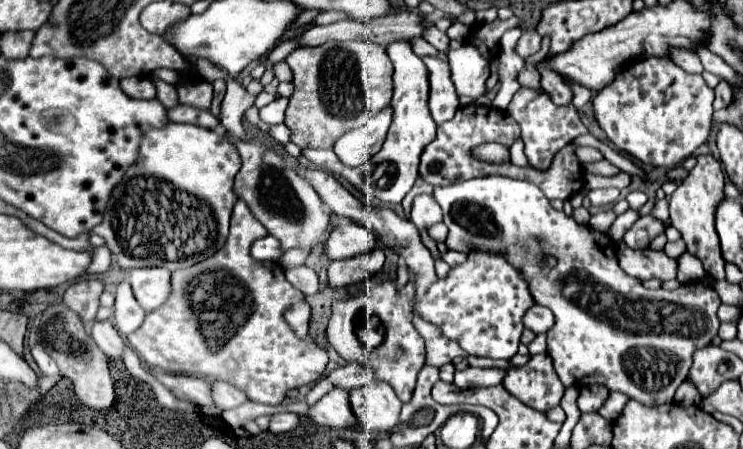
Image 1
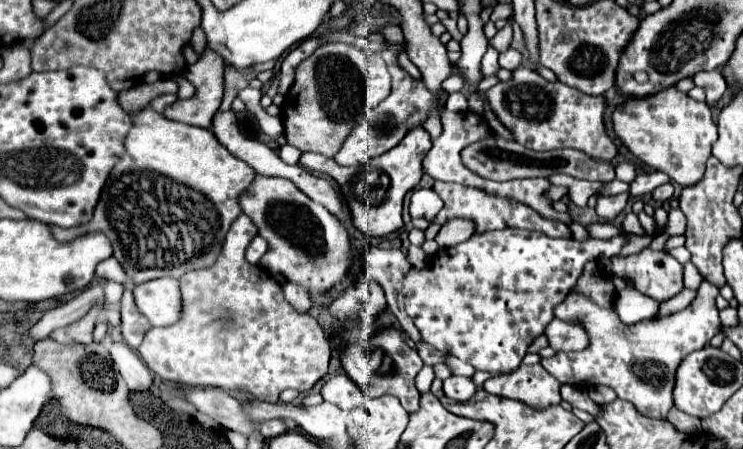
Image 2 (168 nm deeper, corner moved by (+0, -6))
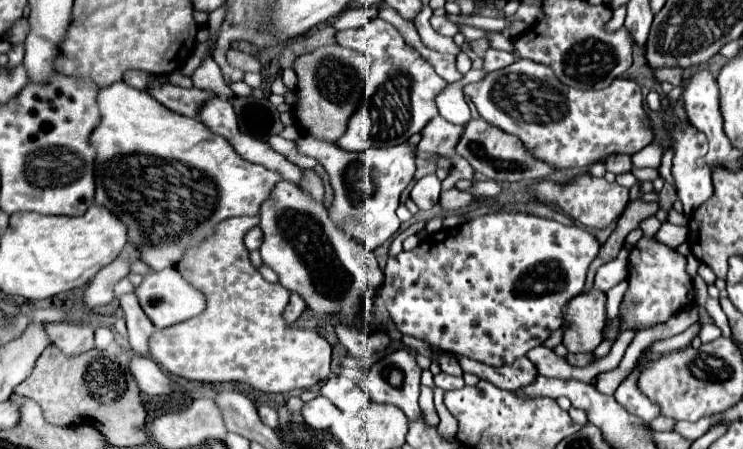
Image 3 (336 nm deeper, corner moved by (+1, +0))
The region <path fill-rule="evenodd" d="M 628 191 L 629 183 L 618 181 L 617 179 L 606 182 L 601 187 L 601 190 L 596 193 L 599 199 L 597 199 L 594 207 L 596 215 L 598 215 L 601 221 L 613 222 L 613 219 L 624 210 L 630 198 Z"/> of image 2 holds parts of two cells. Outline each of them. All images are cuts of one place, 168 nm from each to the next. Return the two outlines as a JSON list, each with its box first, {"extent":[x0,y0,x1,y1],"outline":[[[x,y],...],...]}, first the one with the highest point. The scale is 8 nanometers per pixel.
[{"extent":[596,179,629,196],"outline":[[[613,179],[613,181],[606,182],[601,190],[596,193],[598,196],[609,196],[613,194],[628,194],[629,191],[629,183],[624,181],[618,181],[617,179]]]},{"extent":[594,193,629,222],"outline":[[[625,193],[599,196],[594,207],[596,215],[601,221],[613,222],[613,219],[624,210],[629,198],[629,194]]]}]

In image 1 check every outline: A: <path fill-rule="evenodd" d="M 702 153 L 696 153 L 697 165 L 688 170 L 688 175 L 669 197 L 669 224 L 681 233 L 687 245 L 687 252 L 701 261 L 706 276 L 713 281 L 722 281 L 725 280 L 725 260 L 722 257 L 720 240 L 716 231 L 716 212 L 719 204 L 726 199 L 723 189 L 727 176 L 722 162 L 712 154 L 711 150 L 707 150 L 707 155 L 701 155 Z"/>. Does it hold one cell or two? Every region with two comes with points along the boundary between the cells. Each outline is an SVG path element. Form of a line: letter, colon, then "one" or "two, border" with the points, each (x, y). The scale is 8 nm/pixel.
A: one

